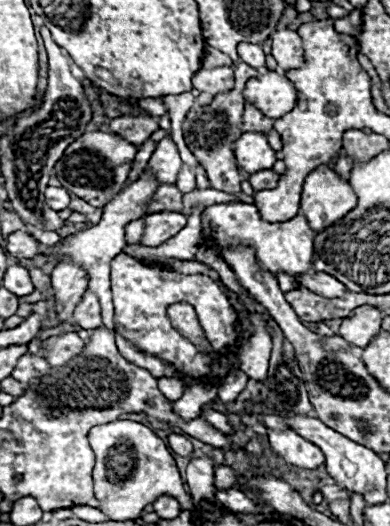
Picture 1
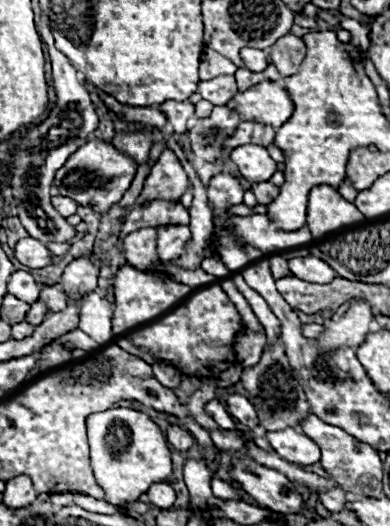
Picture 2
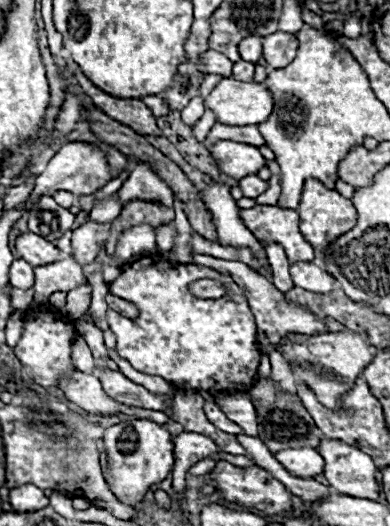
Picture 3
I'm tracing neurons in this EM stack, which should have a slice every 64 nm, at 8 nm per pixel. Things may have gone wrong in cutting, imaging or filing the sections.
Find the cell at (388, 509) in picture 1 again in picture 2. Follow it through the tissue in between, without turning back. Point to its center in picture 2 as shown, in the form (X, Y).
(387, 519)

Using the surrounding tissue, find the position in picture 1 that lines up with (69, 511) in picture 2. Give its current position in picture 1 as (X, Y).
(75, 523)

